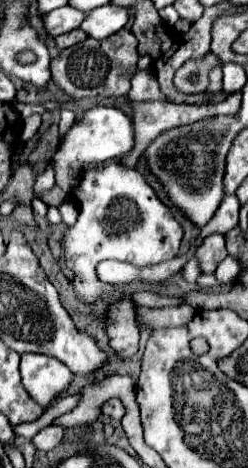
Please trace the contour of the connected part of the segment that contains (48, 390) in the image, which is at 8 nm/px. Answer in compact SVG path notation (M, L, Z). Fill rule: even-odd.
M21 355L21 383L29 397L41 407L51 405L59 395L69 391L73 373L49 355Z

